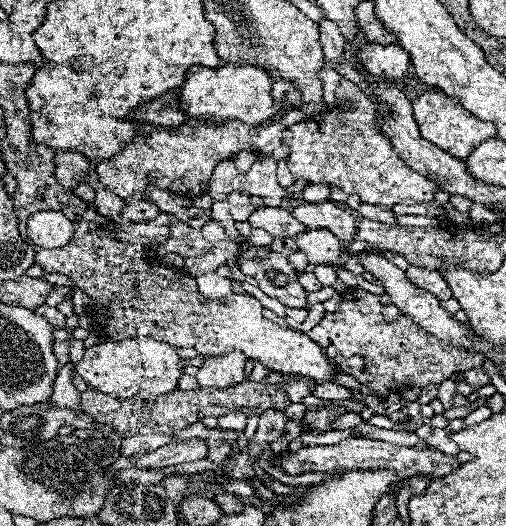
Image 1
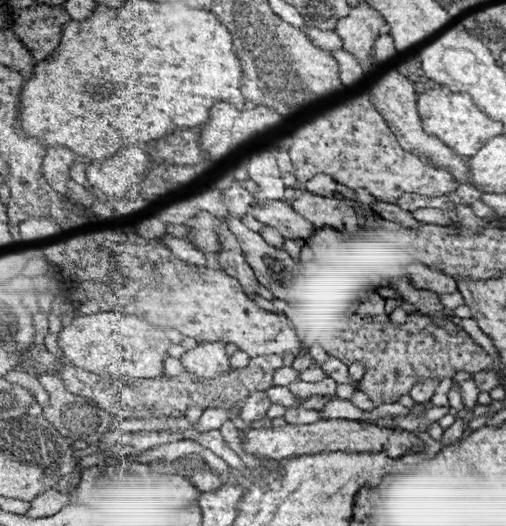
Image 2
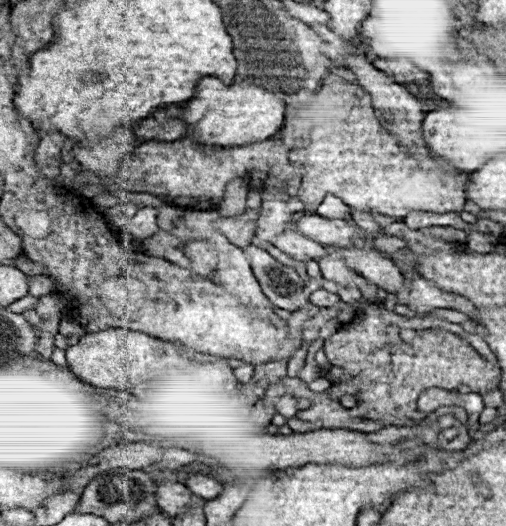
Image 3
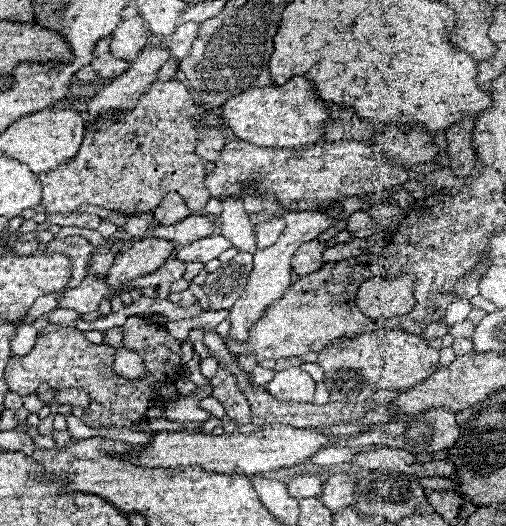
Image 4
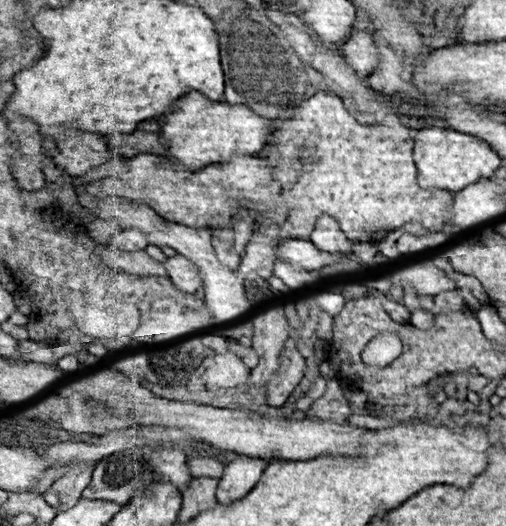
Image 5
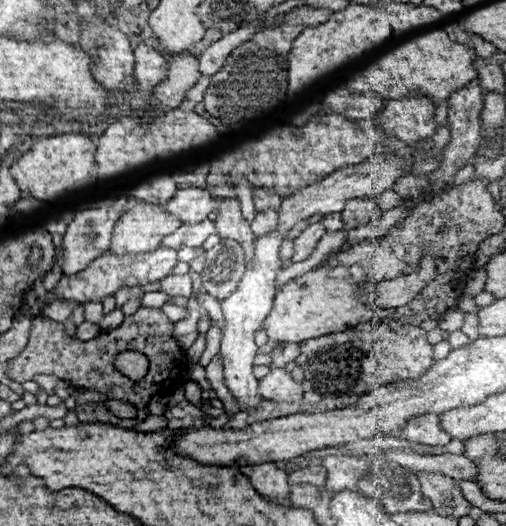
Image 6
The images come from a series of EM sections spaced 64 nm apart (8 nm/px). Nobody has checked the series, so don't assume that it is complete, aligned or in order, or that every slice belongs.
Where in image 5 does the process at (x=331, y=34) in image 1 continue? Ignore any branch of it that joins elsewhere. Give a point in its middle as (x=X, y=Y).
(x=297, y=38)

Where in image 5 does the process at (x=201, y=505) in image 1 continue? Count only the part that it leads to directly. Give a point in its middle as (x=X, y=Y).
(x=171, y=467)

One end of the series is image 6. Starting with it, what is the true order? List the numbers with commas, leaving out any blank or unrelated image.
6, 5, 4, 3, 2, 1

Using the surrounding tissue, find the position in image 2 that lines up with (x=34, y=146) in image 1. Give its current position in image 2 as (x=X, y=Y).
(x=26, y=146)

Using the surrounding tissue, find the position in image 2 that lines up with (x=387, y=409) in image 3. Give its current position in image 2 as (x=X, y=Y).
(x=382, y=398)

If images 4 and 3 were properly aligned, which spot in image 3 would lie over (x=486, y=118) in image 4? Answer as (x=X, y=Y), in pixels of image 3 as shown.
(x=19, y=118)

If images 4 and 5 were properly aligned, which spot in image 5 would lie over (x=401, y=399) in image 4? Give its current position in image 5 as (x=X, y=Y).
(x=112, y=379)

